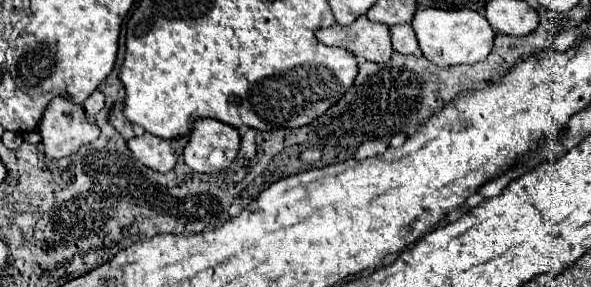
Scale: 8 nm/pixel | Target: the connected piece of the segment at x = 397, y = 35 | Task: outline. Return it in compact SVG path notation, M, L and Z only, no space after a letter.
M410 24L392 26L390 28L390 36L392 36L392 48L396 52L420 56L420 48L418 48L418 42L416 42L416 34L414 34L414 30L412 30Z

